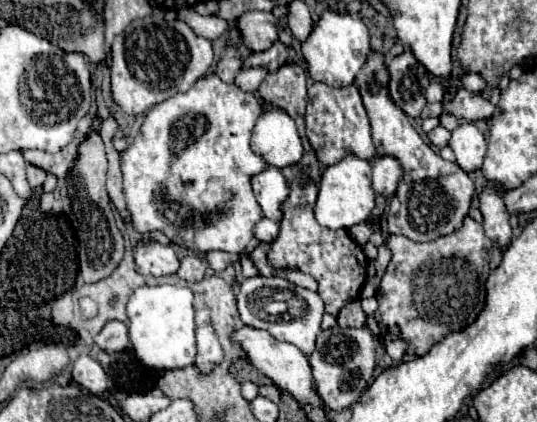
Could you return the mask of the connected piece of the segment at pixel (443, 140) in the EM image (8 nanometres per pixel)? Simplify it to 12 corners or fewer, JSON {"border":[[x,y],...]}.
{"border":[[442,125],[428,133],[432,145],[448,145],[448,133]]}

